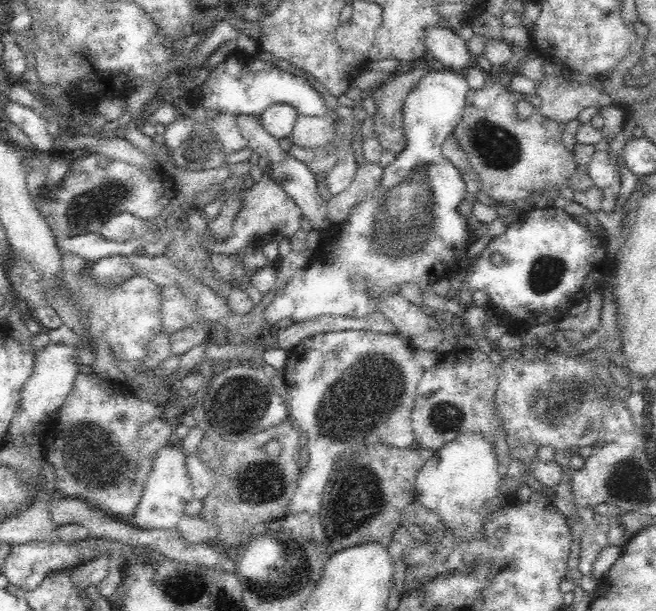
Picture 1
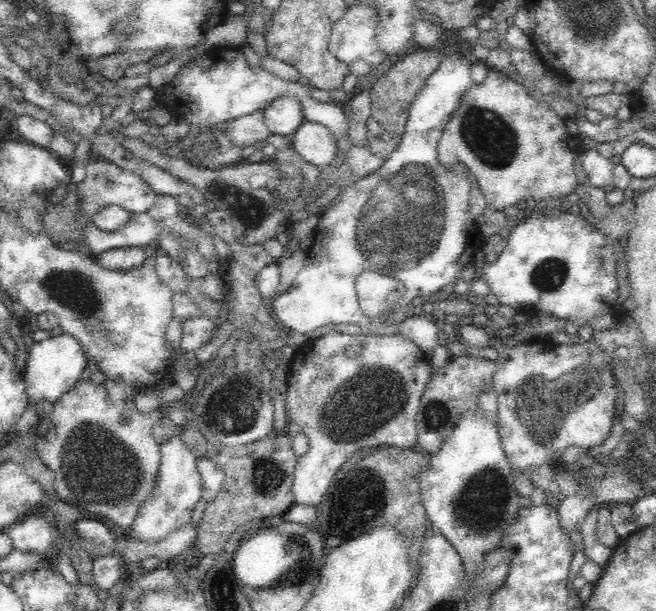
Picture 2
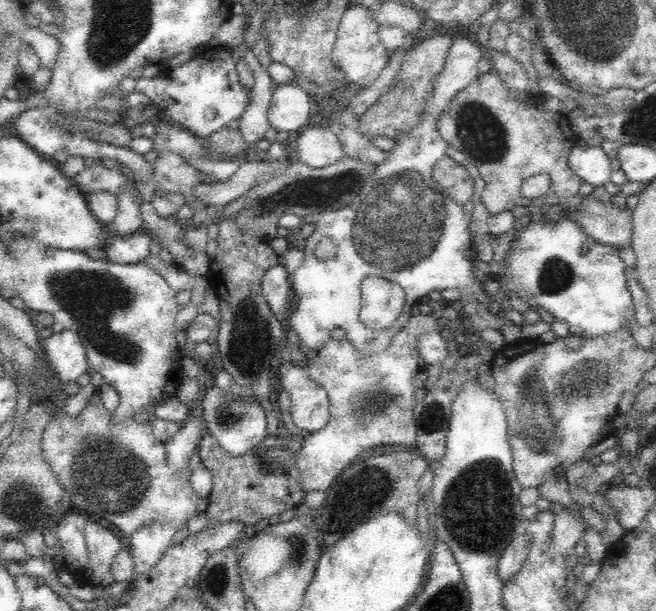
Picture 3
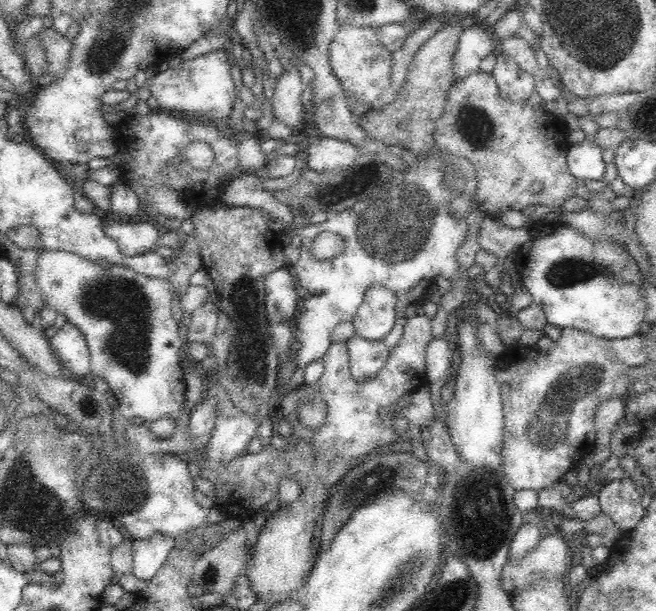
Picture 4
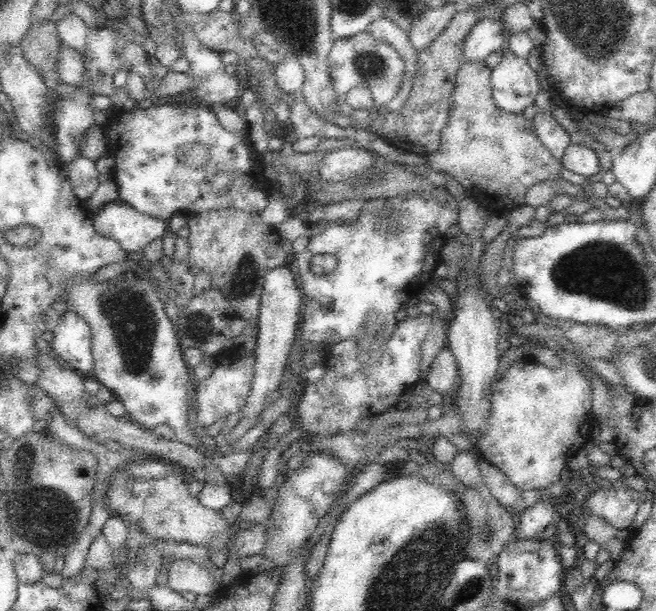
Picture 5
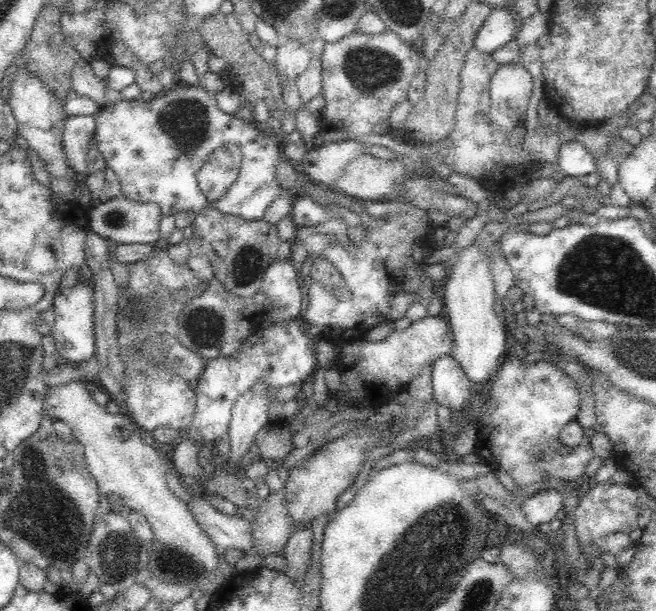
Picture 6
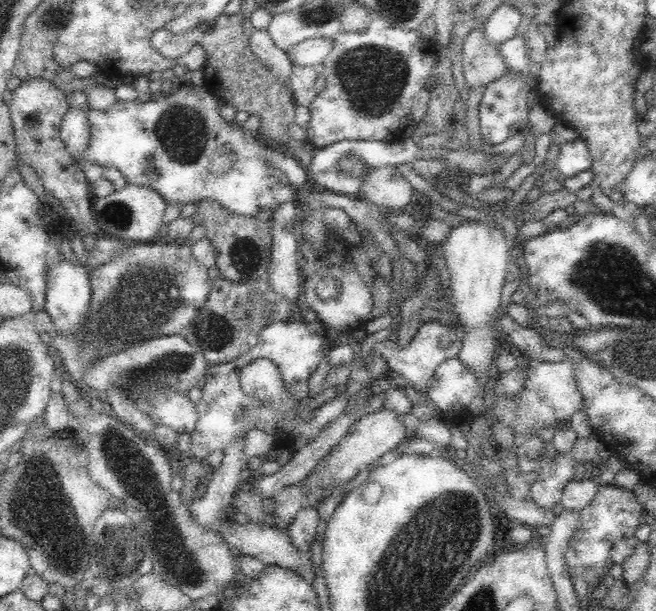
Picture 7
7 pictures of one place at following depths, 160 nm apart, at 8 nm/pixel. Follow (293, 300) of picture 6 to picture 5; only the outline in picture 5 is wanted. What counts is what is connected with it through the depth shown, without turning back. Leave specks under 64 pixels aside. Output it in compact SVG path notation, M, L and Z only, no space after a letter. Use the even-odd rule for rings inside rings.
M291 263L273 268L266 273L263 292L257 318L257 339L255 349L255 363L253 366L253 381L250 394L243 408L244 418L258 419L264 409L264 401L280 384L287 379L287 360L291 349L299 343L296 337L300 309L303 306L303 297L295 285L295 270Z

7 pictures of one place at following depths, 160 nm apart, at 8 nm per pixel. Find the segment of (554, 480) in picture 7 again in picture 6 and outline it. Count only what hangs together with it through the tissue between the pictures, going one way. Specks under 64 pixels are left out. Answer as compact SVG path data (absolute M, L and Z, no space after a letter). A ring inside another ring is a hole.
M549 488L534 493L522 505L525 521L536 527L550 523L554 518L561 516L562 502L563 498L556 489Z

